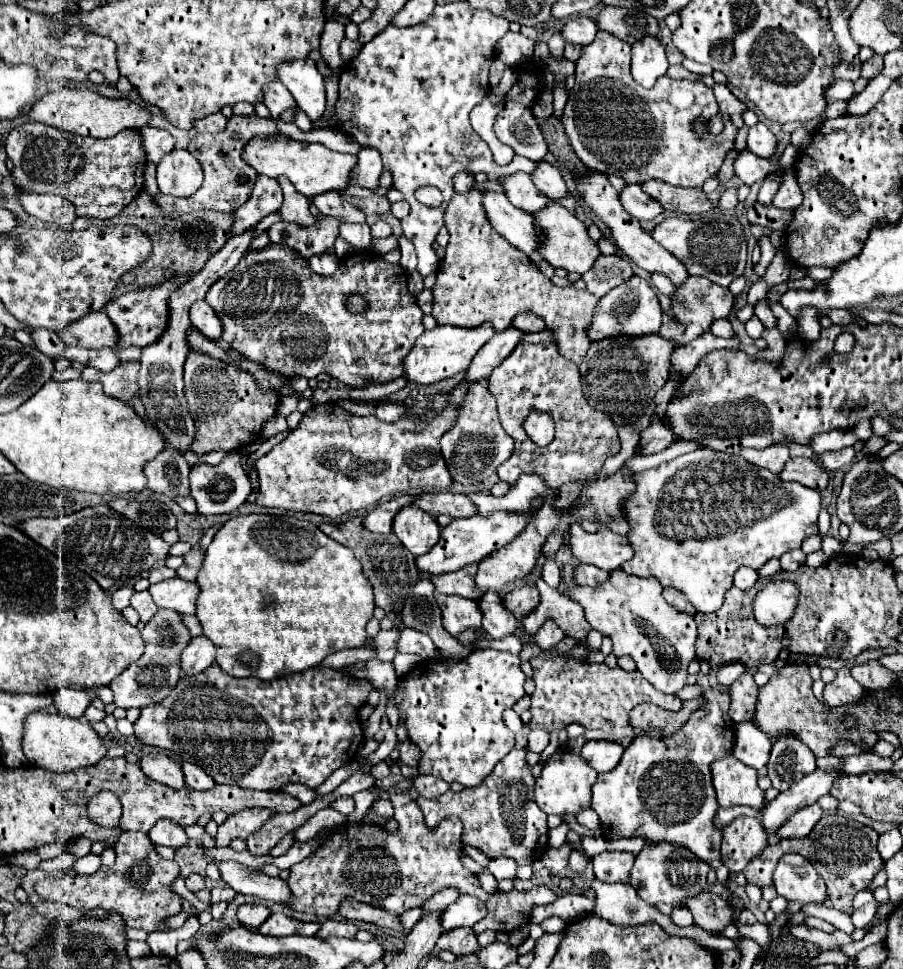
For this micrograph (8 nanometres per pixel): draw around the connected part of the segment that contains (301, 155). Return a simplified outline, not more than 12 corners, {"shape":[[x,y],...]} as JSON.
{"shape":[[250,140],[258,174],[308,198],[344,190],[358,156],[318,142]]}

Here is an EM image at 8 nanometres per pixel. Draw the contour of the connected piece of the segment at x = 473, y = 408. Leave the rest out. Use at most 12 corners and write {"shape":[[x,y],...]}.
{"shape":[[466,388],[440,438],[456,484],[480,484],[512,456],[494,396]]}

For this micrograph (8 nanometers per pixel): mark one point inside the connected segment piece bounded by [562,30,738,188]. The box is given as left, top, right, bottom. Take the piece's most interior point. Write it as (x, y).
(617, 127)

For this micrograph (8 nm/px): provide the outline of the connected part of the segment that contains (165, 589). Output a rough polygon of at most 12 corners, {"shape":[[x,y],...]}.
{"shape":[[182,578],[148,588],[156,606],[196,614],[198,584]]}

